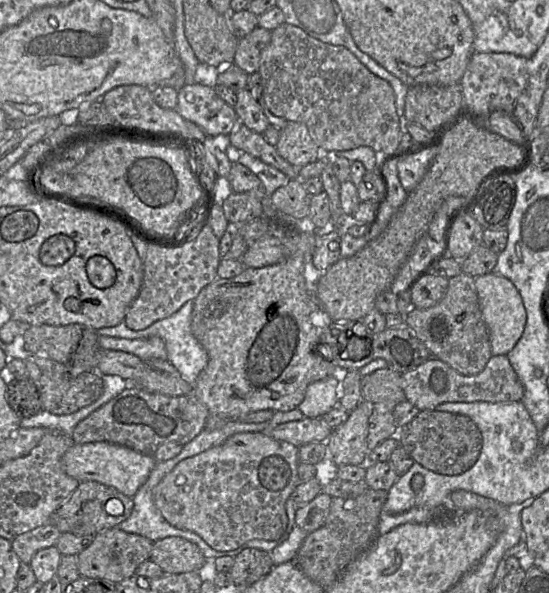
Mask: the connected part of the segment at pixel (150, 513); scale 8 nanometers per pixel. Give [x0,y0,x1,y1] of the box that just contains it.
[117,482,297,560]

